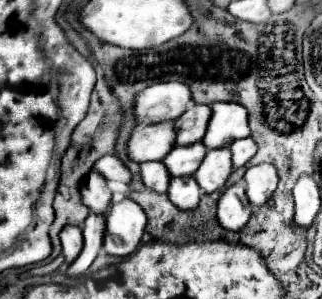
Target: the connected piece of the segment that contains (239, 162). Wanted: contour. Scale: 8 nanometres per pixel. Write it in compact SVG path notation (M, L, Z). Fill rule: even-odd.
M245 137L245 139L233 141L229 149L231 149L233 167L239 169L239 167L243 167L243 165L257 153L257 143L255 143L251 137Z

